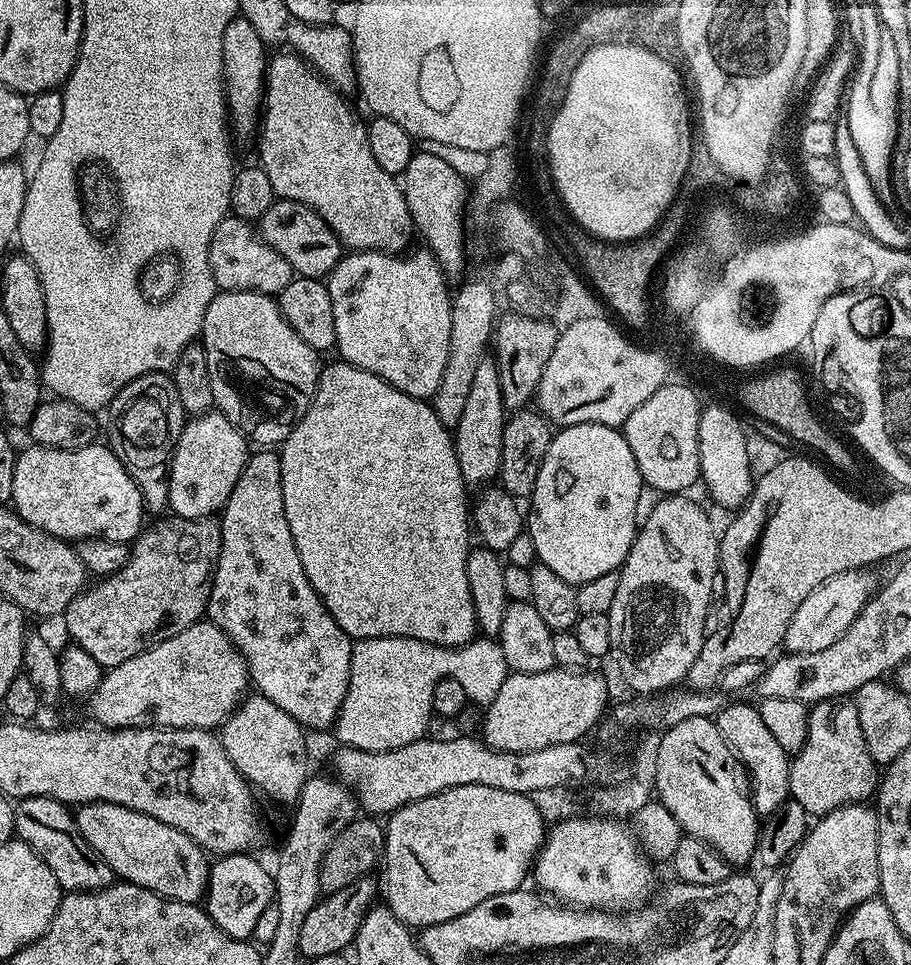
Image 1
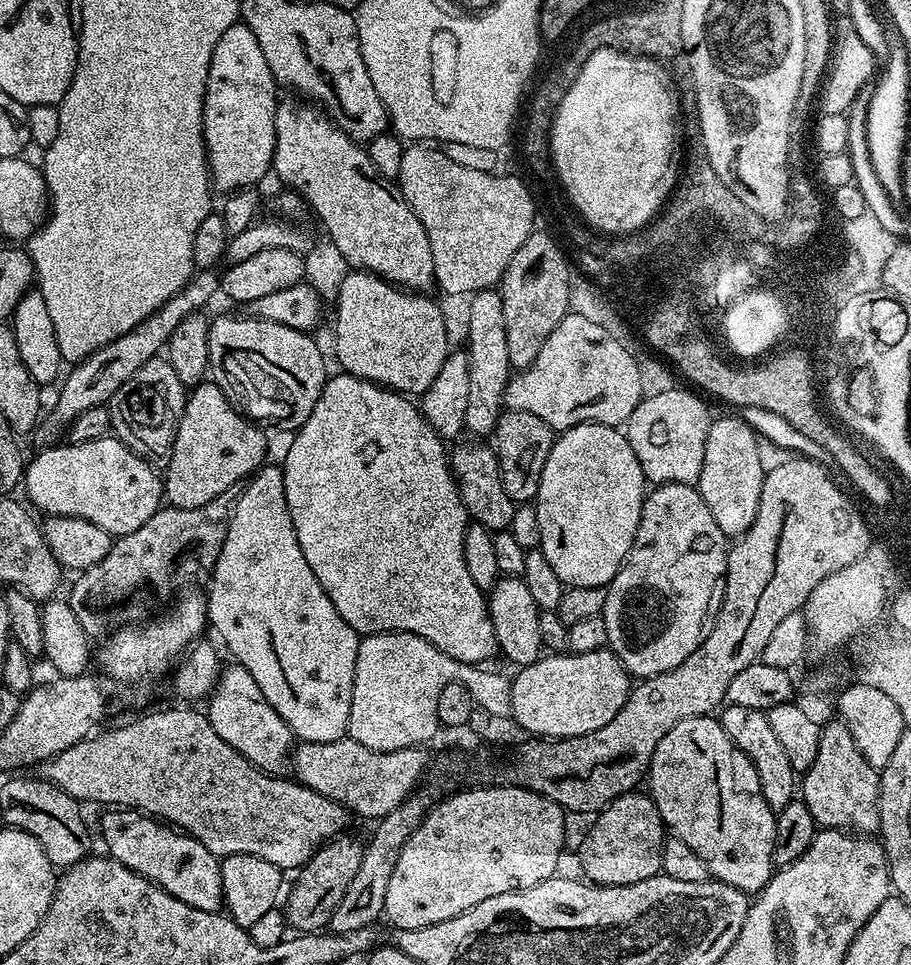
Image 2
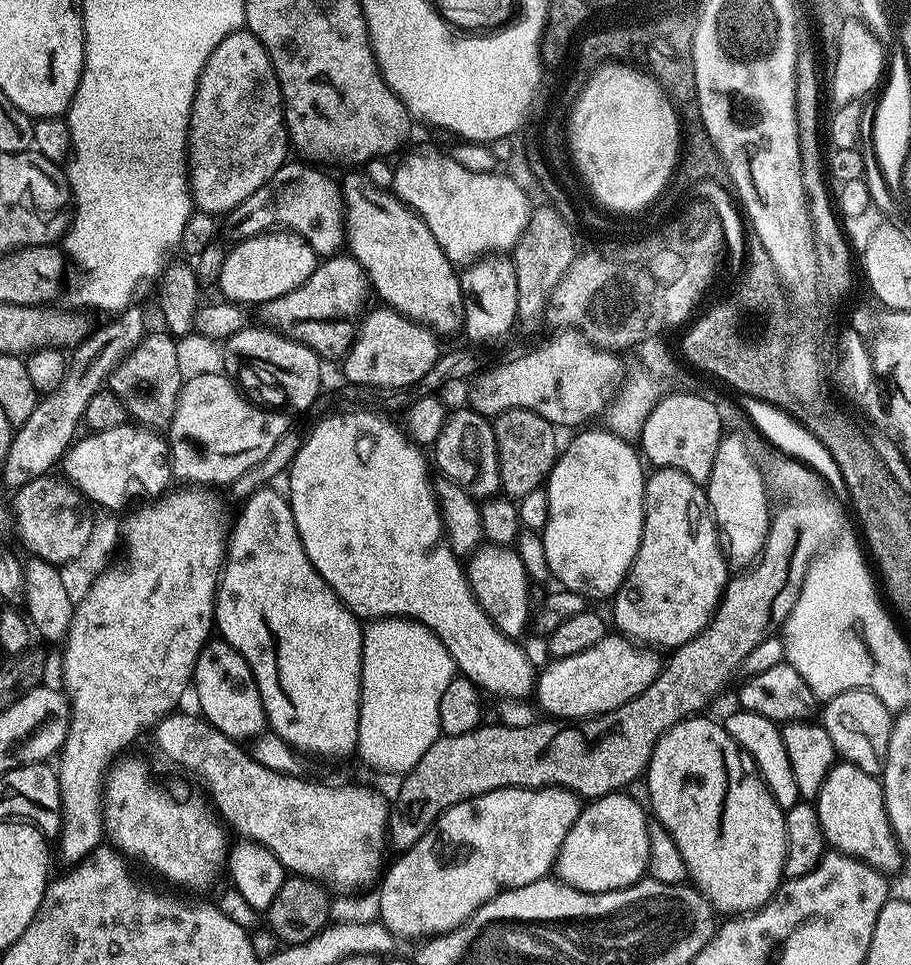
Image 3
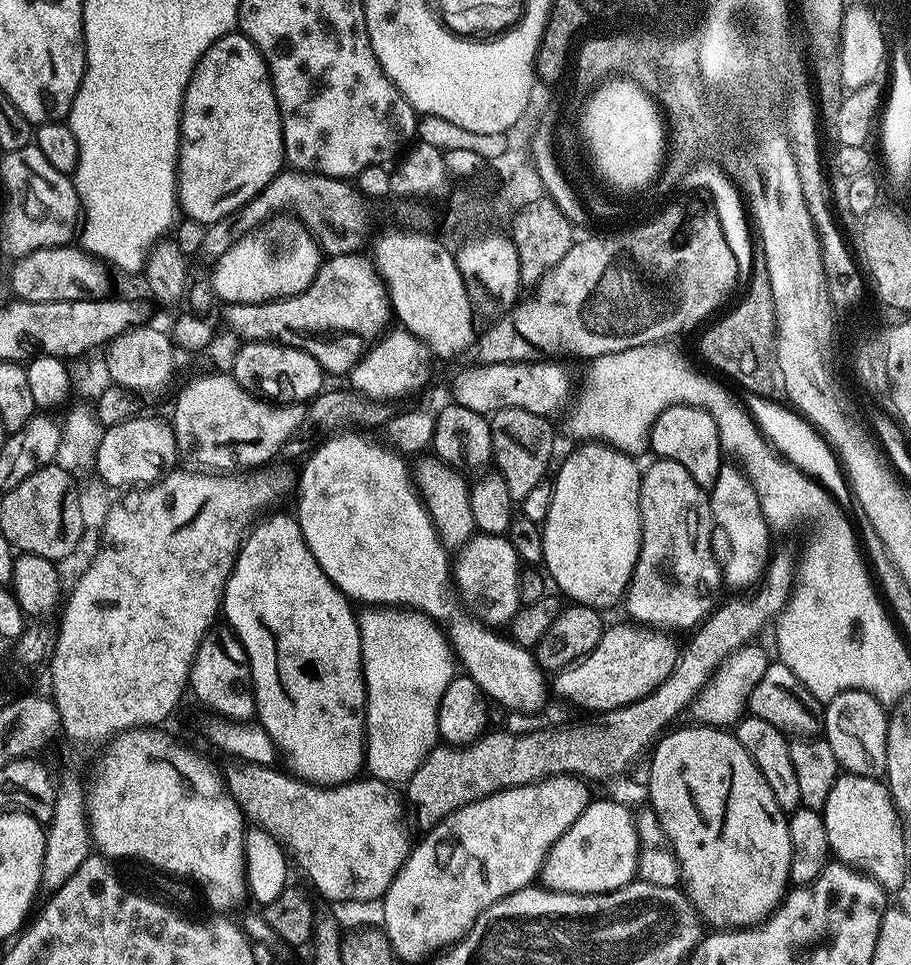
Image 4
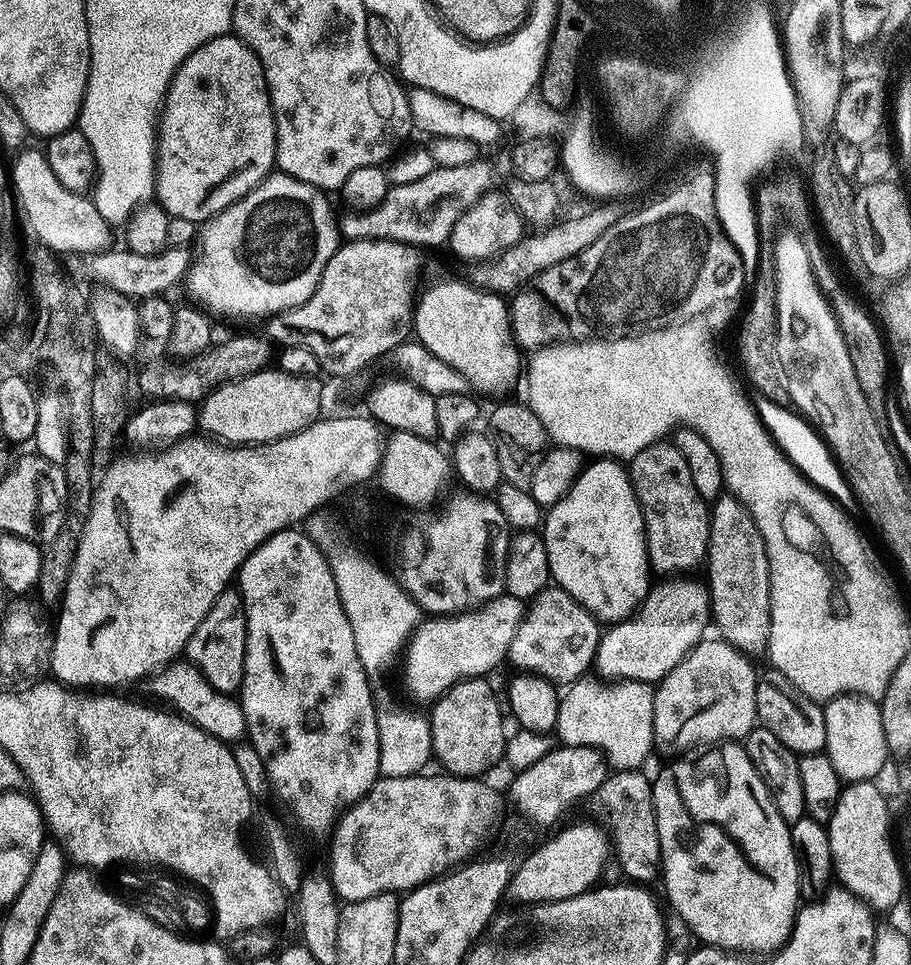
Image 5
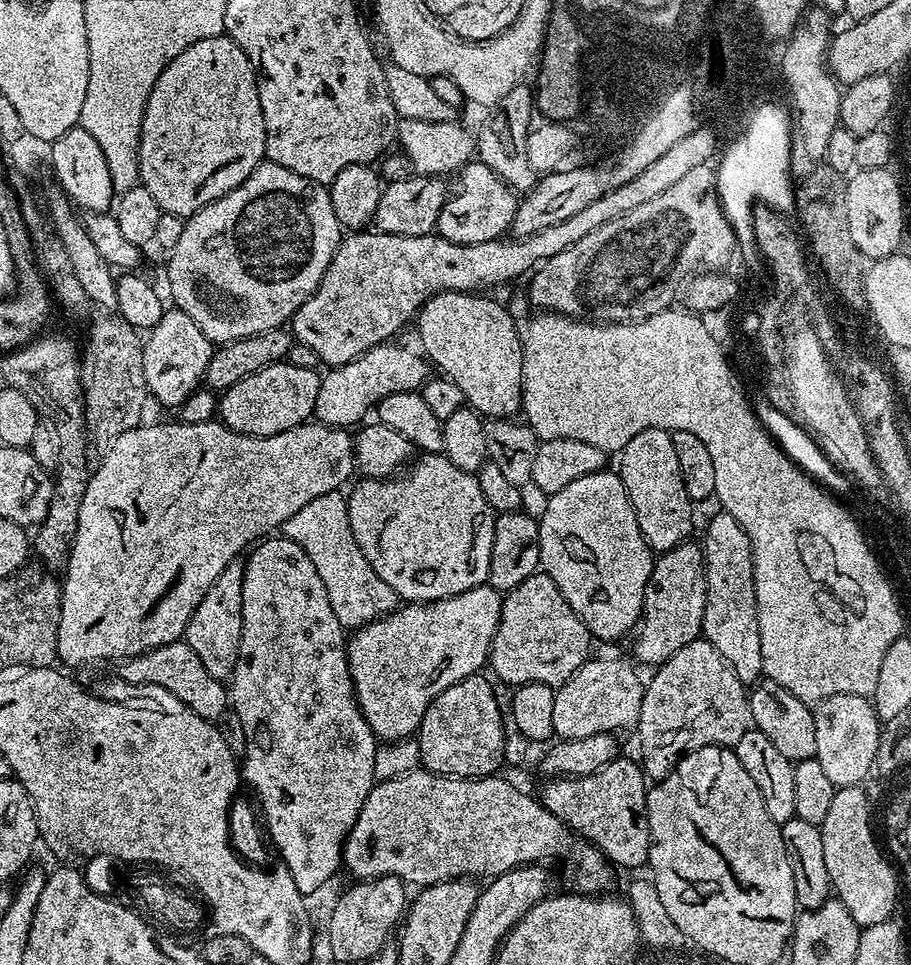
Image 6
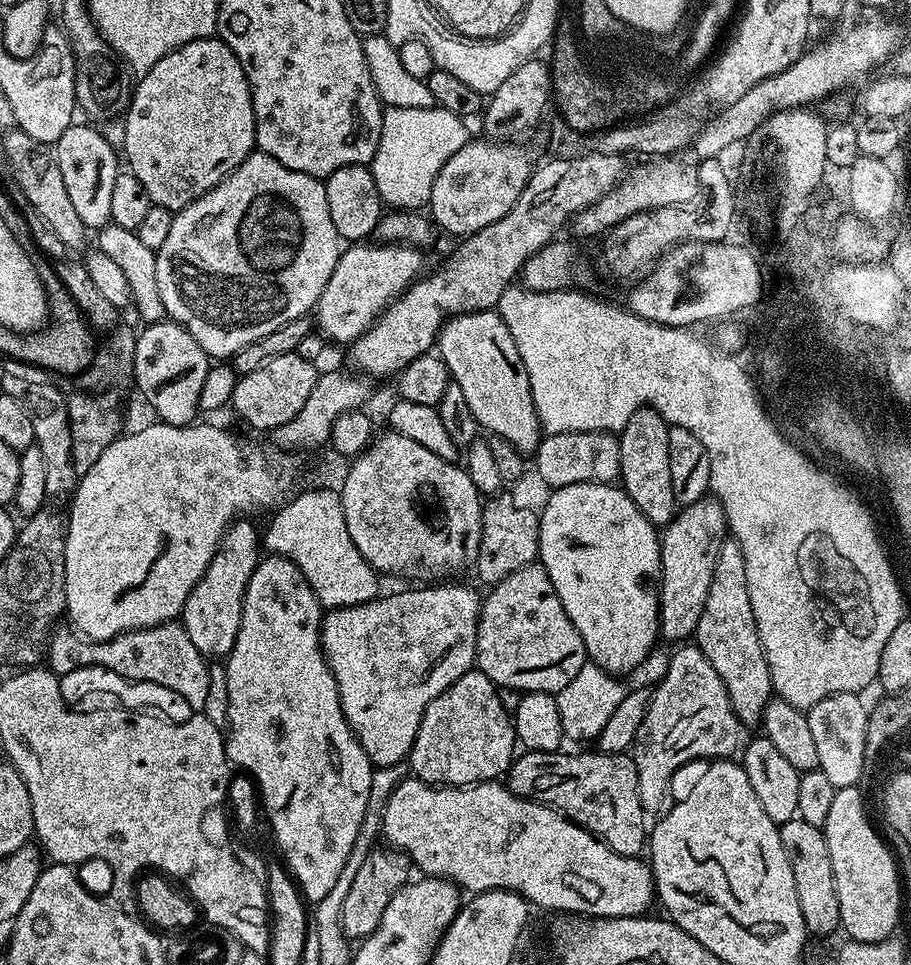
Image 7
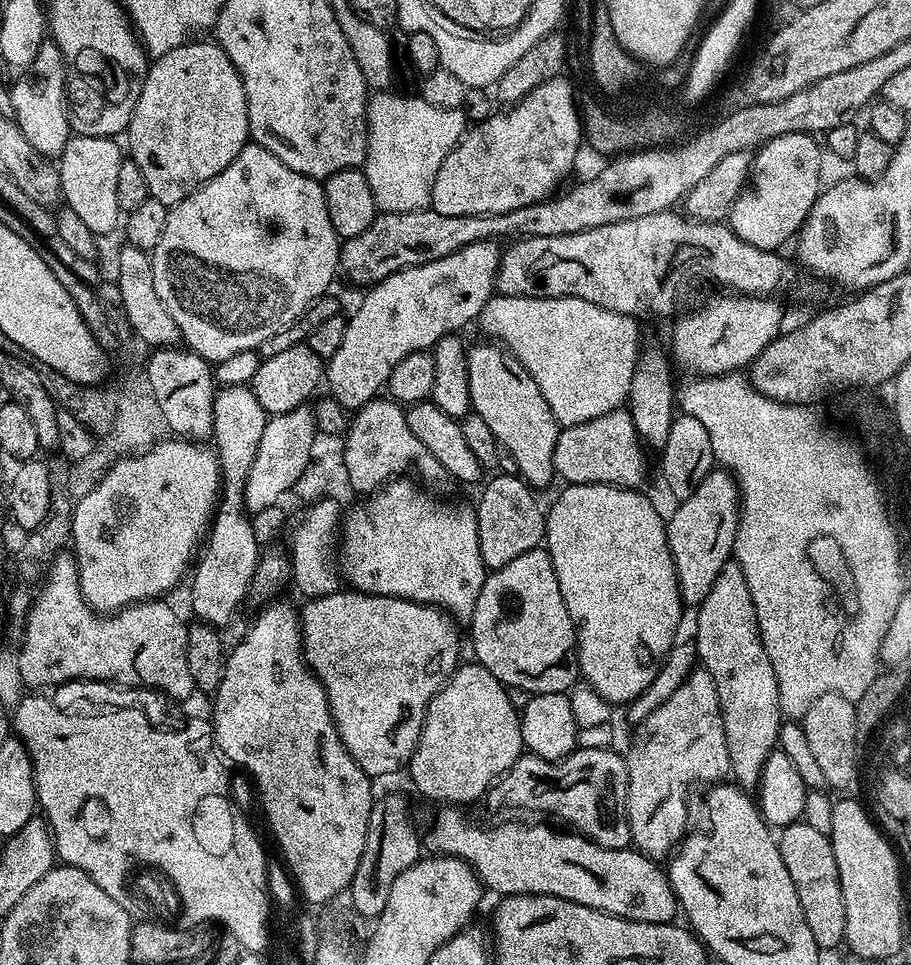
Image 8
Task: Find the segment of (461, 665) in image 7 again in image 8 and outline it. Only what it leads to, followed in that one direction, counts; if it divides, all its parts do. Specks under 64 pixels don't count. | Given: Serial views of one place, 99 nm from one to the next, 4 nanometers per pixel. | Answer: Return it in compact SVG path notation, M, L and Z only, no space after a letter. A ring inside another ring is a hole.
M337 590L309 599L308 604L299 613L300 639L304 641L304 660L307 662L312 673L319 678L321 686L328 693L328 709L332 720L336 723L338 734L346 746L346 750L362 766L362 770L370 777L388 776L405 767L411 760L416 744L420 740L420 732L424 729L424 711L428 709L428 703L433 696L444 687L446 681L456 671L460 660L460 632L456 629L457 621L447 611L431 604L416 604L412 600L403 600L397 596L372 596L369 592L355 590Z

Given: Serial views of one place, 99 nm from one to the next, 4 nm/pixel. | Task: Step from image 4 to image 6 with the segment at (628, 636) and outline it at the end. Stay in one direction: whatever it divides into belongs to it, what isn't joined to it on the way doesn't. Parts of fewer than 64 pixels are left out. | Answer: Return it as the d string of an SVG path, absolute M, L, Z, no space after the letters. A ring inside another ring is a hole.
M692 543L679 544L655 557L644 591L644 610L634 632L636 656L644 664L665 664L682 646L701 635L706 610L704 549Z

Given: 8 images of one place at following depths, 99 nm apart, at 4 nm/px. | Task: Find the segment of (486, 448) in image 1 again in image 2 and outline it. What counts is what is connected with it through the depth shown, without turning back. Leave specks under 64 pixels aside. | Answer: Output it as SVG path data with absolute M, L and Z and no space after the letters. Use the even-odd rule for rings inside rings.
M499 291L475 293L468 304L468 365L470 366L470 395L466 401L465 429L473 437L495 433L496 423L504 408L504 391L514 369L506 347L506 314Z

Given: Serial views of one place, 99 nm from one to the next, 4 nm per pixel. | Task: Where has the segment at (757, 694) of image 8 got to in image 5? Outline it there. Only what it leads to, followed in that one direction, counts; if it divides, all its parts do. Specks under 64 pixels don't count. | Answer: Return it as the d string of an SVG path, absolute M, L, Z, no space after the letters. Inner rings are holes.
M721 494L711 505L708 521L708 599L710 601L710 620L717 628L719 635L727 644L733 644L739 652L753 654L763 653L768 647L768 631L770 630L770 570L768 555L762 534L741 500L731 494Z

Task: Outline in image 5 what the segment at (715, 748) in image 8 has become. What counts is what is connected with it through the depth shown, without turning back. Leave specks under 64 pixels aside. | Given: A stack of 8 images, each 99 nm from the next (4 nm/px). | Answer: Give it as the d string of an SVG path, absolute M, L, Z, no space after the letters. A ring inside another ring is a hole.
M705 638L688 651L688 656L670 670L663 680L655 685L653 691L653 734L655 743L664 748L688 748L691 744L712 746L717 742L740 742L757 727L756 682L758 671L749 657L739 652L733 644L727 644L722 638Z

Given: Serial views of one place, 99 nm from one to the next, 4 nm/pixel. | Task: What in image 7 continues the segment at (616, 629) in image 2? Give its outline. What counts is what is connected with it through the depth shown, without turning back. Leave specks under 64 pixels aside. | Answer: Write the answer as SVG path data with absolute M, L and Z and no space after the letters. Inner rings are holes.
M650 407L638 409L618 433L620 442L620 478L624 492L642 510L651 524L667 526L678 511L674 485L670 483L670 434L668 423Z

